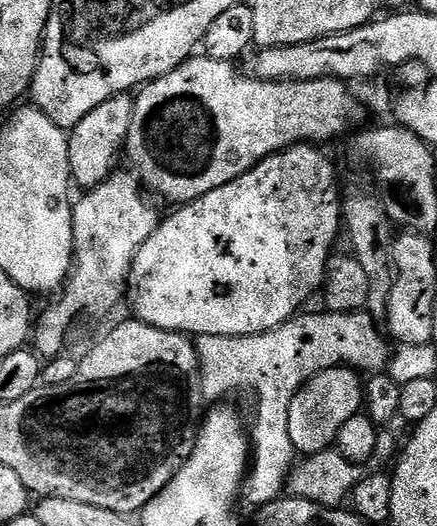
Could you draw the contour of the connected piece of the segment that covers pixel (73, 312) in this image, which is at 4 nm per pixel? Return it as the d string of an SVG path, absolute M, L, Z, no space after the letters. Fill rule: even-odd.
M122 169L116 170L101 185L90 188L83 200L74 204L71 216L73 217L73 245L75 246L75 262L71 264L71 274L62 288L60 297L56 303L51 303L43 311L43 316L36 318L33 323L34 350L43 357L54 357L64 354L67 343L67 334L71 326L82 315L103 315L111 311L124 299L129 291L129 280L133 275L135 259L139 256L141 245L153 237L153 233L159 228L161 214L150 203L152 200L145 194L144 188L137 182L134 174Z

